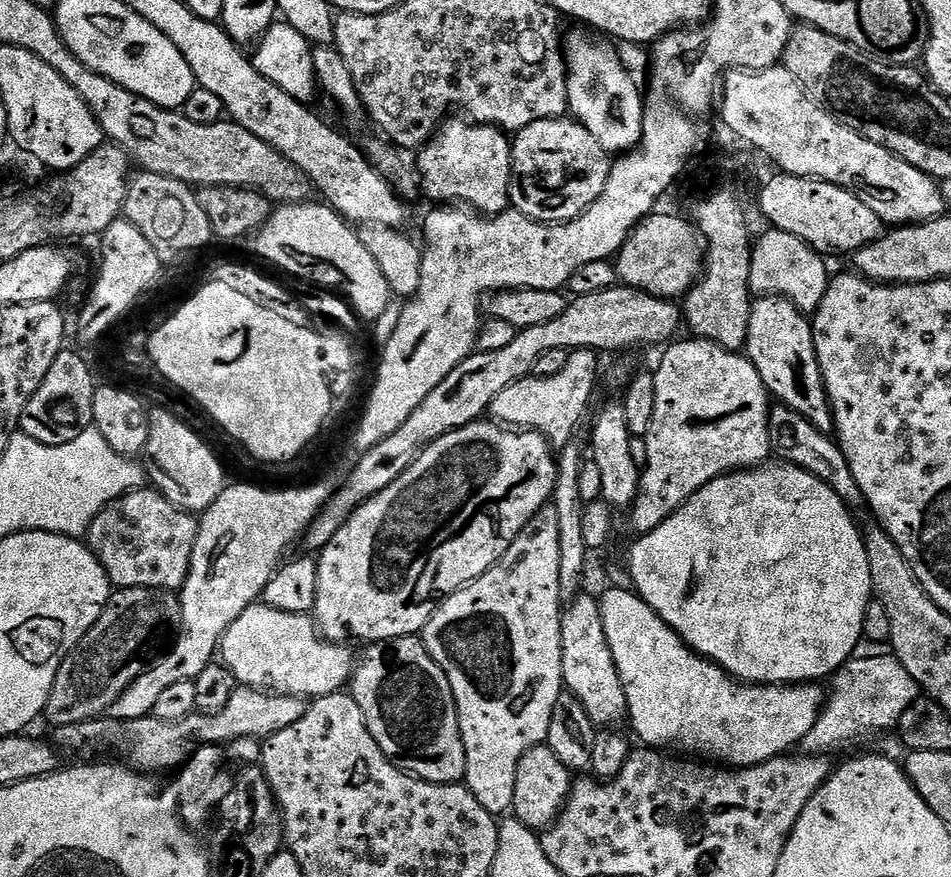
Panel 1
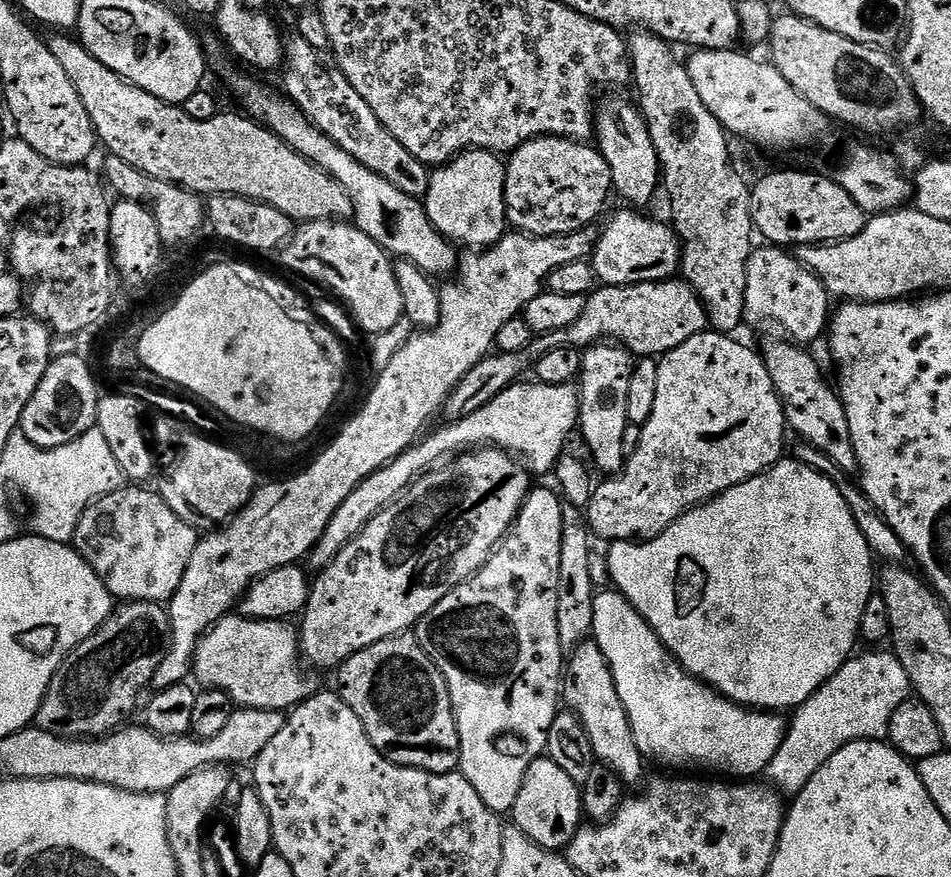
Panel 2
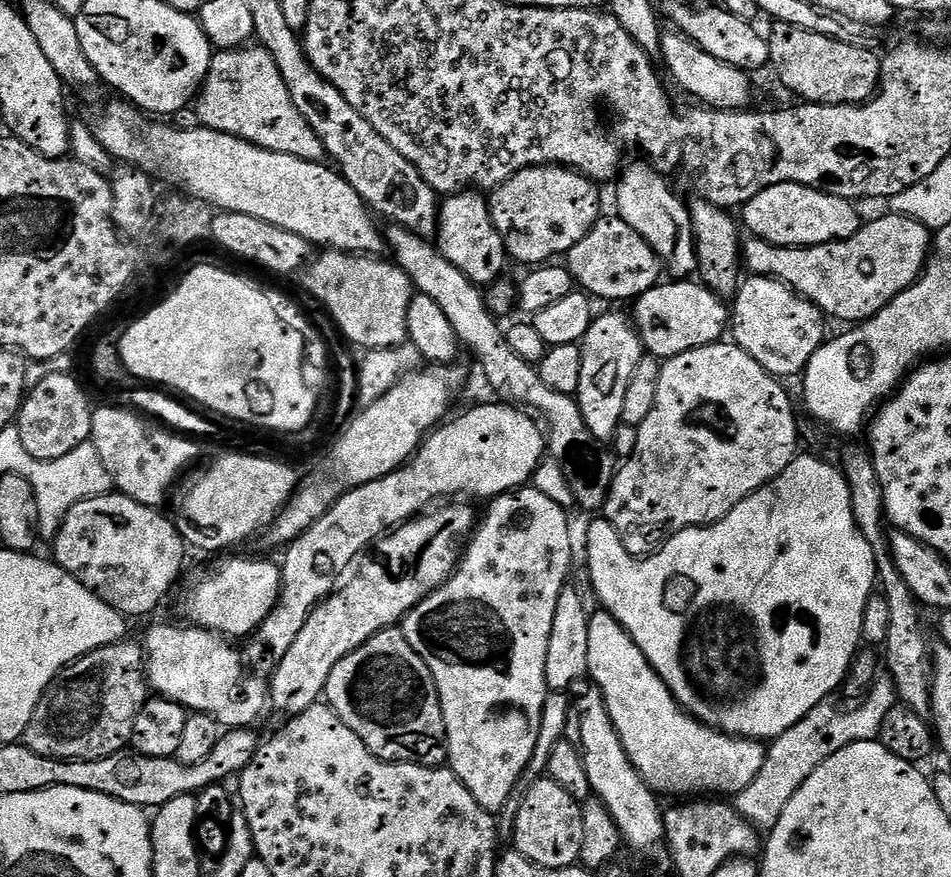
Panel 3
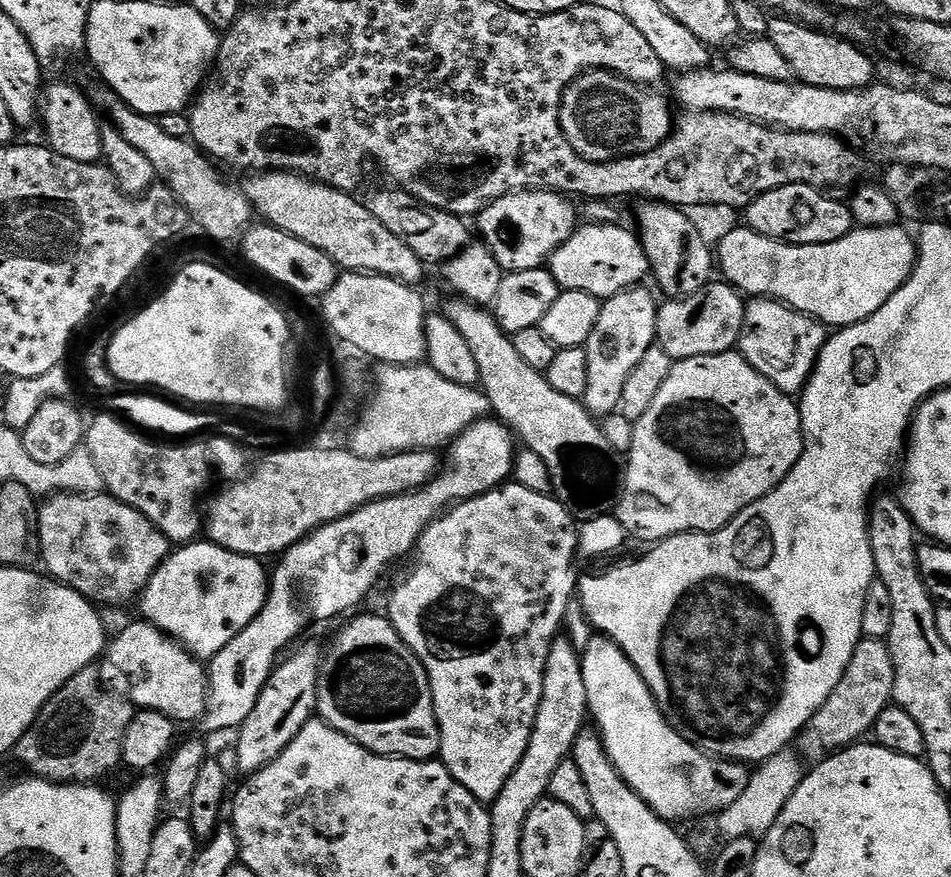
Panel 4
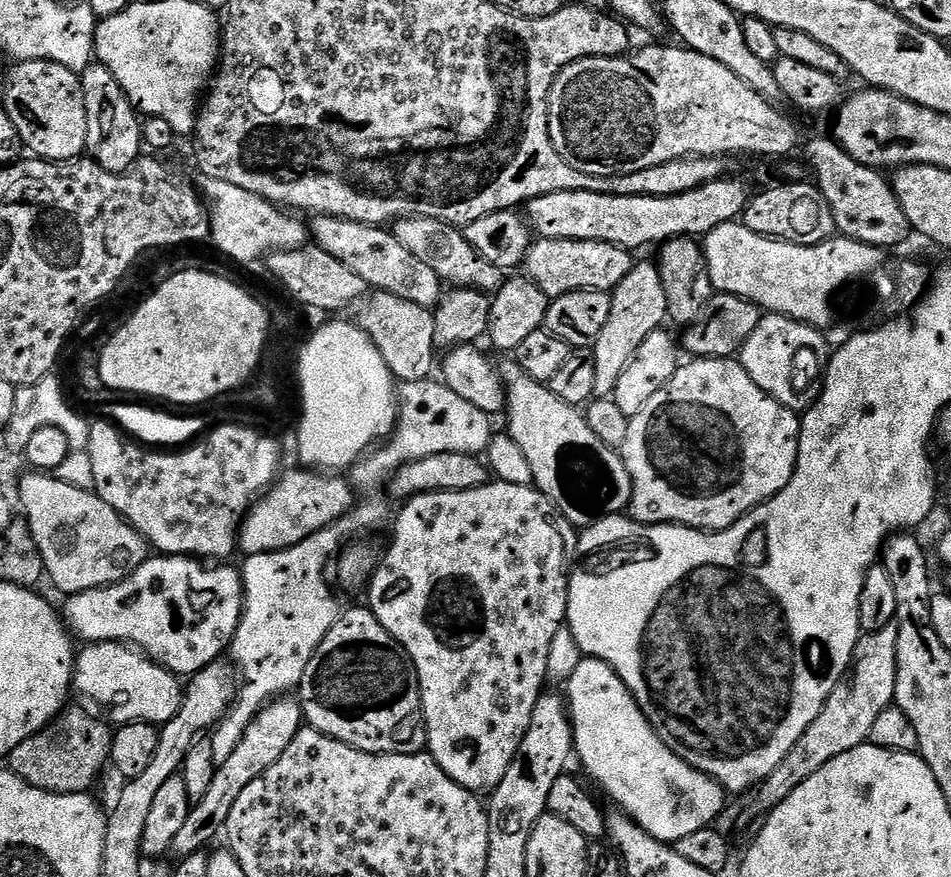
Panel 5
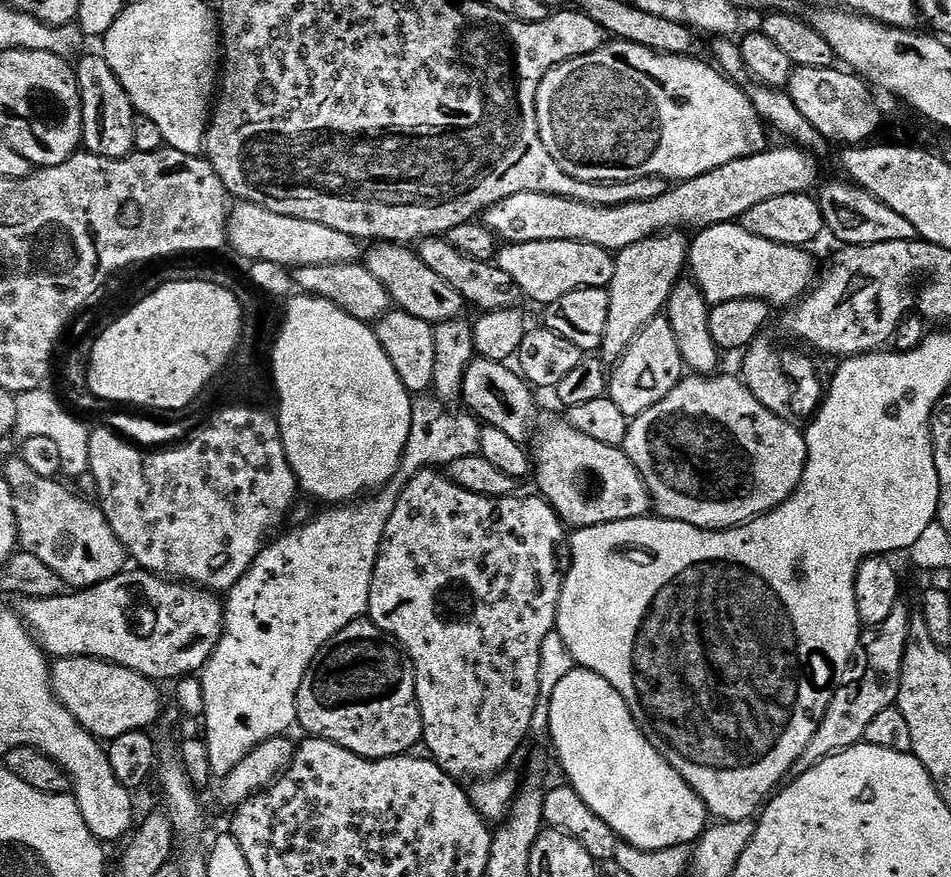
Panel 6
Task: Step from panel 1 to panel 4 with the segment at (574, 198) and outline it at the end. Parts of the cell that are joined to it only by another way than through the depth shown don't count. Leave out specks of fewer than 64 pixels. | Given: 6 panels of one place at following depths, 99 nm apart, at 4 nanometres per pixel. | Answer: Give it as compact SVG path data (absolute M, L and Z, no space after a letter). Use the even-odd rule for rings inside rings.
M529 190L527 192L511 192L502 198L498 198L490 206L483 208L475 217L474 223L480 227L479 239L488 247L490 254L498 258L498 266L505 273L517 272L518 270L534 270L547 265L548 257L558 250L558 246L573 236L578 227L578 208L567 195L547 190Z

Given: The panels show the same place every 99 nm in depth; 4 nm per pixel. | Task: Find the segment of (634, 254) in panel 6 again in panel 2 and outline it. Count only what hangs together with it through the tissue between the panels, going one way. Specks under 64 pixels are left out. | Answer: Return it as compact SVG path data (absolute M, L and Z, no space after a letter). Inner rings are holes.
M601 342L583 353L584 361L580 367L580 379L578 391L580 393L580 422L578 425L578 436L584 439L588 452L592 455L591 463L596 463L597 473L605 472L605 477L615 478L624 471L625 458L622 454L622 440L625 437L626 428L629 426L626 418L626 401L628 387L630 386L630 374L634 367L634 357L626 348L611 342Z

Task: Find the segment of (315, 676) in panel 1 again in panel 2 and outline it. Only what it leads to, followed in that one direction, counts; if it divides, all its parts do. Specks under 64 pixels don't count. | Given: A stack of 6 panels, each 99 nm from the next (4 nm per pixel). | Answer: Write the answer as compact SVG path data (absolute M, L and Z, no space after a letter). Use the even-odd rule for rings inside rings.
M229 614L208 629L196 647L194 676L201 680L205 689L226 693L231 703L241 708L270 712L291 710L317 691L318 684L304 676L300 669L300 638L291 623L236 615Z

